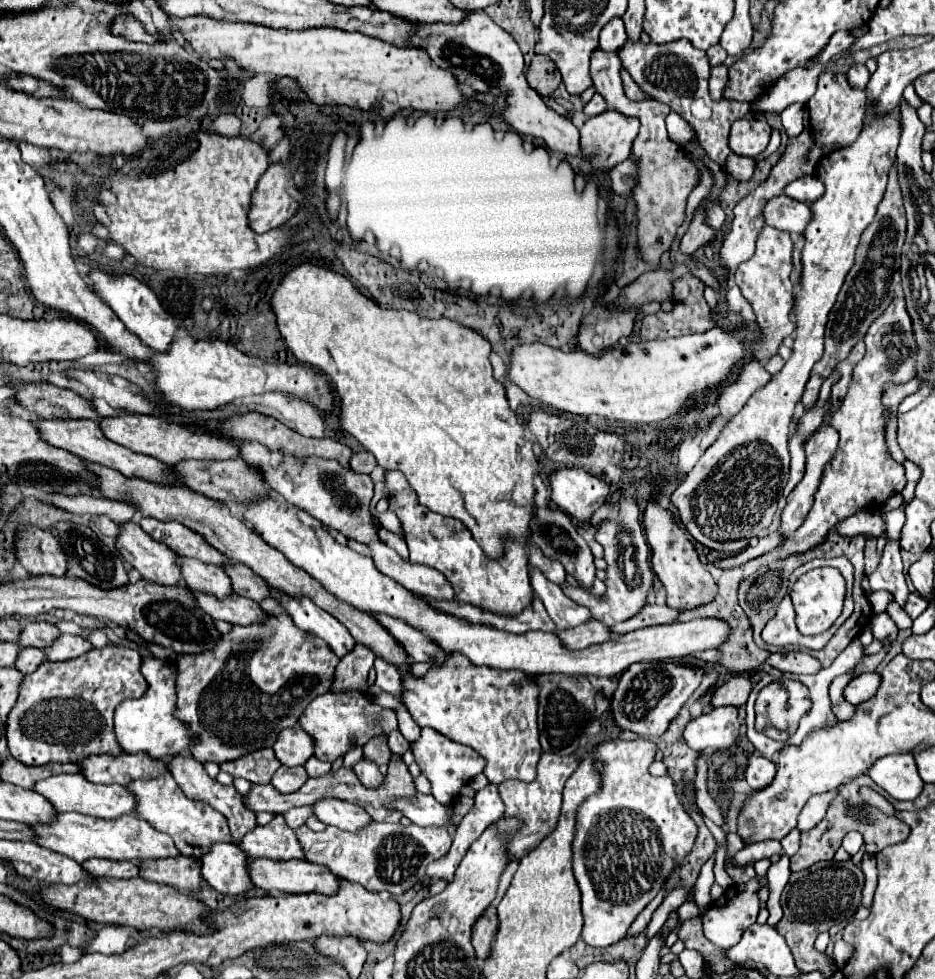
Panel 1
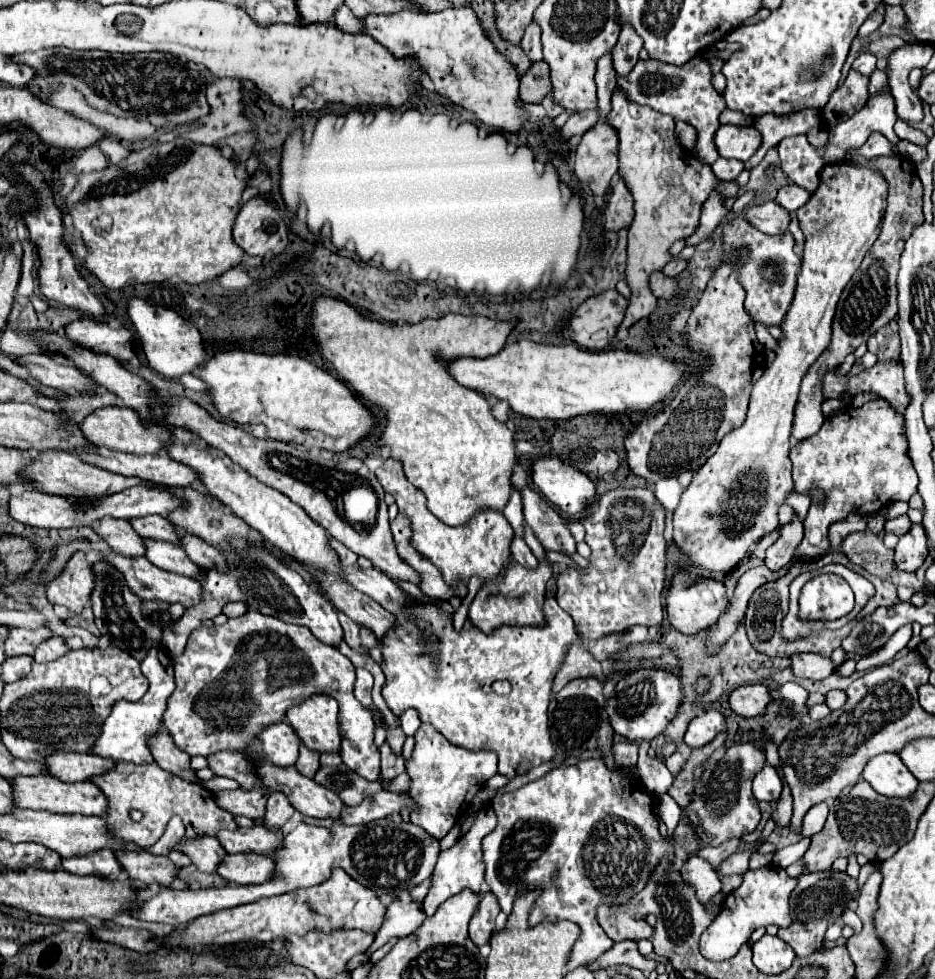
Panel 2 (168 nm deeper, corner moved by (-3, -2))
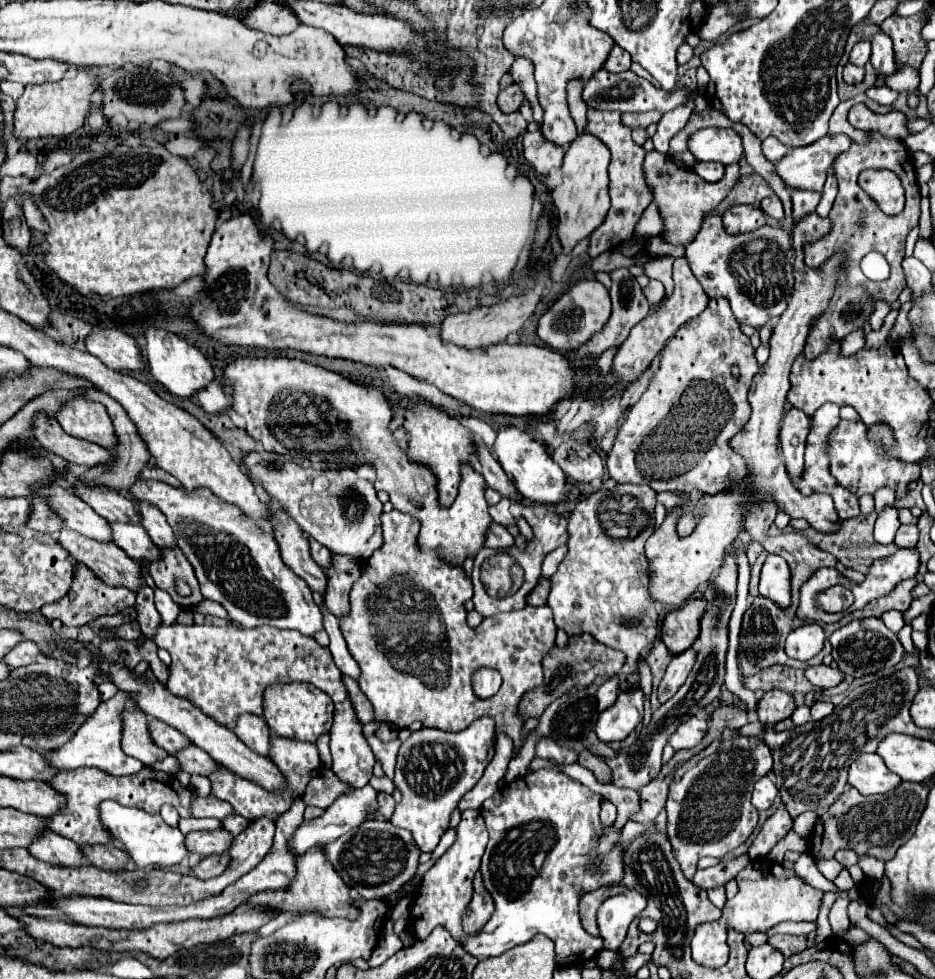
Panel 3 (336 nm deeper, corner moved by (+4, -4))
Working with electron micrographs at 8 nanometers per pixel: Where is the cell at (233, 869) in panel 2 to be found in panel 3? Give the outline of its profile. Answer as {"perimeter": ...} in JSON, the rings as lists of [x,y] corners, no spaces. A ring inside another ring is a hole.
{"perimeter":[[[210,855],[210,857],[204,857],[196,867],[192,867],[192,875],[198,877],[198,879],[218,877],[228,867],[228,861],[230,861],[228,855]]]}

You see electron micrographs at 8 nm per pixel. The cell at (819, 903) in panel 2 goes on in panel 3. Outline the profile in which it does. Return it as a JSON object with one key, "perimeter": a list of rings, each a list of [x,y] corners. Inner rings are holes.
{"perimeter":[[[774,935],[768,939],[768,943],[772,943],[778,951],[782,951],[784,957],[790,957],[806,949],[806,937],[796,937],[796,935]]]}

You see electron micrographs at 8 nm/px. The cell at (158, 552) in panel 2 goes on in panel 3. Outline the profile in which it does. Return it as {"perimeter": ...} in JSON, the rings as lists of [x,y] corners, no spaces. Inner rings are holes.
{"perimeter":[[[120,521],[110,525],[112,525],[112,543],[116,543],[134,561],[140,559],[154,561],[160,557],[160,549],[150,541],[148,533],[140,529],[140,525],[128,525]]]}

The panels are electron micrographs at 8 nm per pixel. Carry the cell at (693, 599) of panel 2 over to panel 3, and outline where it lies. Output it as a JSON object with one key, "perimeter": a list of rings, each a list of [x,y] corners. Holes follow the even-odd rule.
{"perimeter":[[[672,611],[662,621],[660,639],[668,647],[668,653],[680,655],[690,649],[700,633],[700,611]]]}

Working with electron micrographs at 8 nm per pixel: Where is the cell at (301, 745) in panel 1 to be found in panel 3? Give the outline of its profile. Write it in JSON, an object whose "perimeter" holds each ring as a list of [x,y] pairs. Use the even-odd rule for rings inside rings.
{"perimeter":[[[244,713],[234,721],[232,731],[252,751],[256,751],[258,755],[264,755],[264,757],[268,755],[270,729],[268,729],[268,725],[264,723],[262,717],[252,715],[252,713]]]}

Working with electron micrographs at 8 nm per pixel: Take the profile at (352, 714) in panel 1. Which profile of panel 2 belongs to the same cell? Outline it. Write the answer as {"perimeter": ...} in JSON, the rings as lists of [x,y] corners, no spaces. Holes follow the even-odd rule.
{"perimeter":[[[311,695],[287,711],[287,721],[311,751],[337,753],[341,743],[337,701],[329,695]]]}

